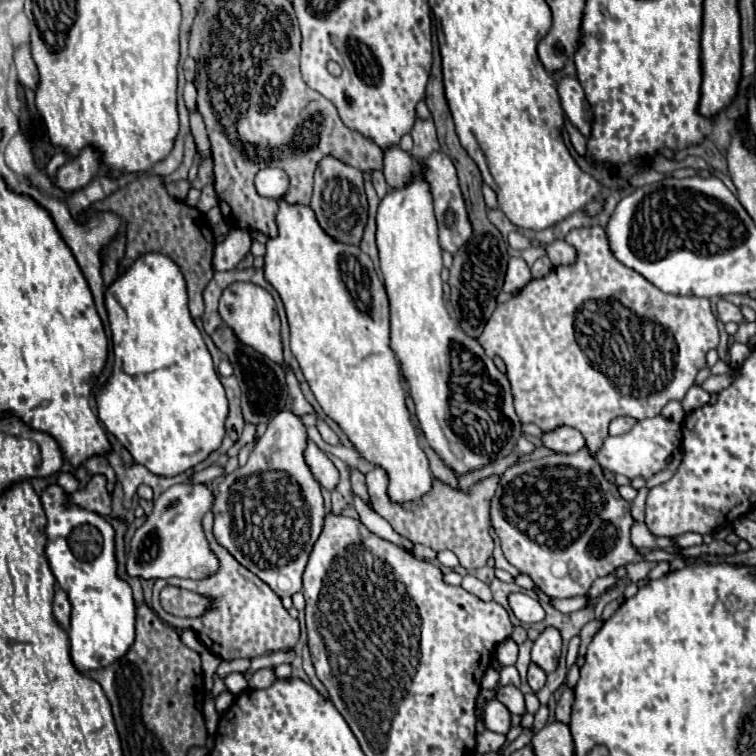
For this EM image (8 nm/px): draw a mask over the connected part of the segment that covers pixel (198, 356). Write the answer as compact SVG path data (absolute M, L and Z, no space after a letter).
M143 254L107 290L105 304L111 322L111 342L115 350L113 376L97 396L99 420L133 456L155 476L173 478L201 464L211 452L219 450L225 438L229 402L225 388L215 374L211 354L187 308L185 280L177 264L163 254Z

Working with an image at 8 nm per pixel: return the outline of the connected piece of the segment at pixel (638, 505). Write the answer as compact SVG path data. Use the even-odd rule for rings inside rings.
M641 488L639 496L631 502L631 514L637 522L645 520L645 494L647 494L647 488Z

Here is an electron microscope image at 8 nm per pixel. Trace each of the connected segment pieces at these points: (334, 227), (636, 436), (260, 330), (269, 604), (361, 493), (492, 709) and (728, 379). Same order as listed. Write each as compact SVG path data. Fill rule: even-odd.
M333 156L323 158L315 172L311 210L315 212L315 218L319 226L325 230L325 234L333 236L335 242L359 246L365 232L365 224L367 224L367 208L369 206L367 206L367 196L363 190L361 172L335 160Z
M659 414L659 416L647 418L647 420L639 420L623 436L609 436L603 442L603 448L599 450L597 462L613 474L623 474L627 478L641 476L641 478L649 480L653 474L657 474L669 466L669 458L679 444L681 444L681 426Z
M235 282L229 288L225 288L221 300L219 300L219 314L227 326L233 328L233 332L243 340L243 344L255 348L259 354L275 360L277 364L283 364L283 348L281 348L281 336L279 336L279 316L275 308L273 296L251 282Z
M207 512L203 516L203 532L209 542L209 548L213 550L213 554L219 560L219 570L201 580L187 580L187 578L155 580L155 586L153 586L155 612L171 626L187 626L187 628L195 630L195 634L207 646L207 650L223 660L257 658L257 656L265 656L267 652L295 648L295 644L299 640L299 620L289 616L289 612L281 604L281 598L263 580L259 580L253 572L243 568L225 548L219 548L219 544L211 536L211 524L213 524L213 514ZM169 584L209 598L211 608L207 608L207 612L199 618L177 618L177 616L165 612L159 604L159 592L161 592L161 588L165 588Z
M351 472L351 488L353 488L353 492L355 492L359 498L363 498L363 500L369 504L369 500L367 500L367 490L365 490L365 476L363 476L361 472Z
M493 698L487 704L487 708L485 708L485 726L491 732L499 732L499 734L507 734L509 732L511 714L509 714L509 710L497 698Z
M727 374L727 376L709 376L701 386L703 390L707 390L709 394L719 394L723 388L727 388L729 384L733 382L733 376Z

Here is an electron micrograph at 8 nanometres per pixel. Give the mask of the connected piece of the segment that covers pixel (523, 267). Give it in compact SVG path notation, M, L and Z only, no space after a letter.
M511 258L509 260L509 268L507 268L507 276L505 276L505 292L519 292L521 288L525 288L531 282L531 272L529 266L523 258Z

